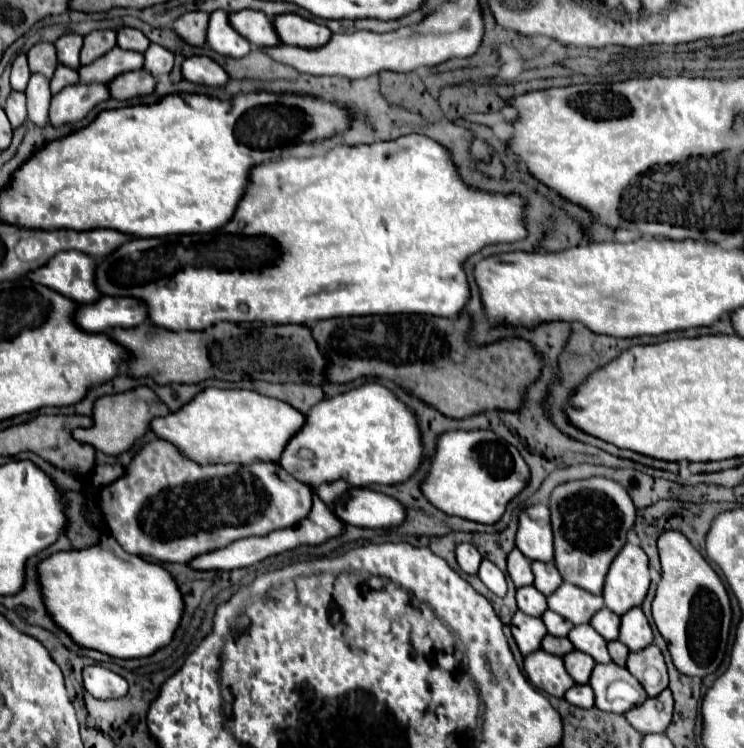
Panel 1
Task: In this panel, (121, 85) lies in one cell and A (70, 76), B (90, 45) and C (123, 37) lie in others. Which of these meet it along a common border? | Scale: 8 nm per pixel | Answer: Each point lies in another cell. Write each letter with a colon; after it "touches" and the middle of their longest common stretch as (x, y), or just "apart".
A: apart
B: apart
C: apart

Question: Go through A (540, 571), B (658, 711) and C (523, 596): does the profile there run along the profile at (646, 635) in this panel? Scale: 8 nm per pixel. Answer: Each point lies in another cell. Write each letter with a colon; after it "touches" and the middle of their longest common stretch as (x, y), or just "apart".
A: apart
B: apart
C: apart

